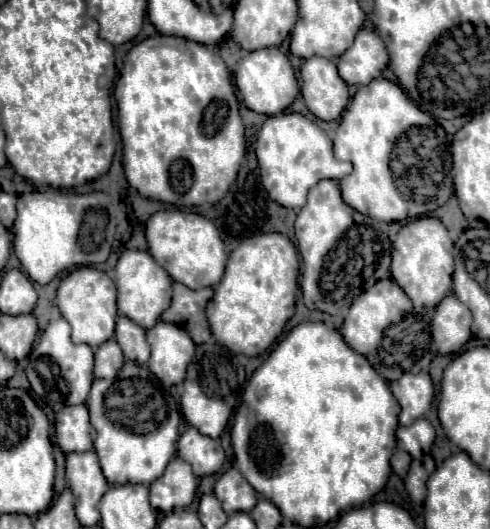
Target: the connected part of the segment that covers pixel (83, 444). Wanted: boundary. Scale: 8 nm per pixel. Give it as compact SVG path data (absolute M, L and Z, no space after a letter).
M84 404L66 406L56 414L56 442L64 454L92 450L92 428Z

